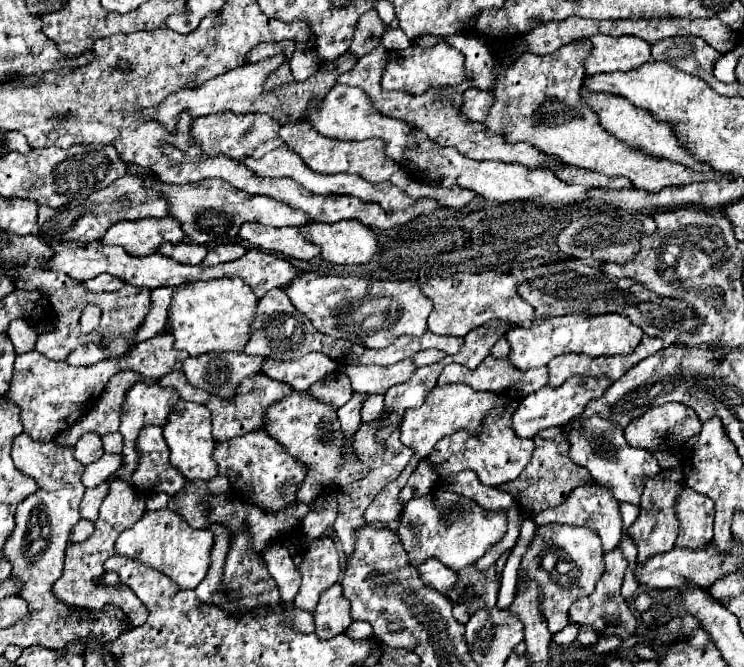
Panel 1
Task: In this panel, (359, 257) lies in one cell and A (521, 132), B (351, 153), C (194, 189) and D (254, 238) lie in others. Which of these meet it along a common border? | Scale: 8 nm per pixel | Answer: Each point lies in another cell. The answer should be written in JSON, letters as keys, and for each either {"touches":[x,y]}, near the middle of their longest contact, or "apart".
{"A":"apart","B":"apart","C":{"touches":[306,226]},"D":{"touches":[310,241]}}

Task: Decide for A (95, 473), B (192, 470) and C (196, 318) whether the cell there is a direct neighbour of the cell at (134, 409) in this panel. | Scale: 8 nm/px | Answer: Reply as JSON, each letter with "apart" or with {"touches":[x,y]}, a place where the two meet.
{"A":{"touches":[119,467]},"B":{"touches":[171,413]},"C":"apart"}

